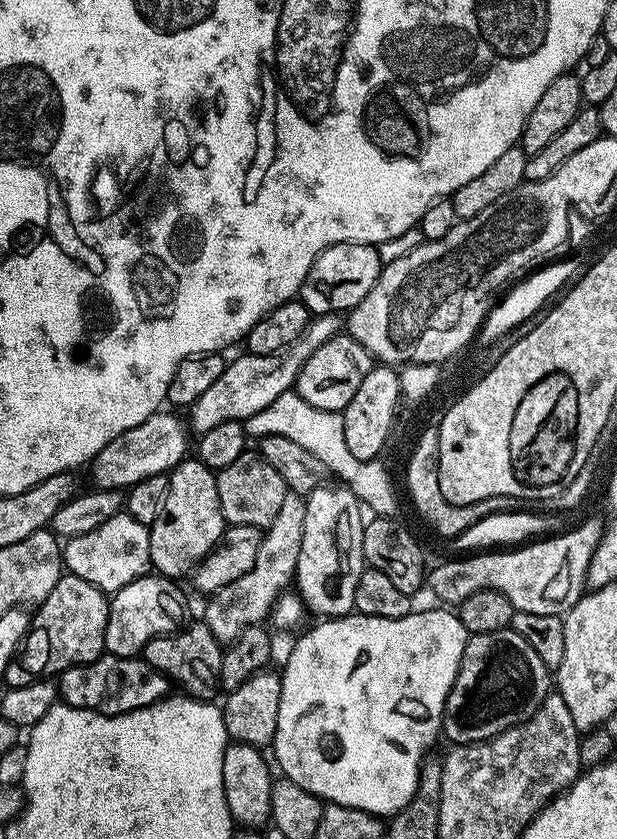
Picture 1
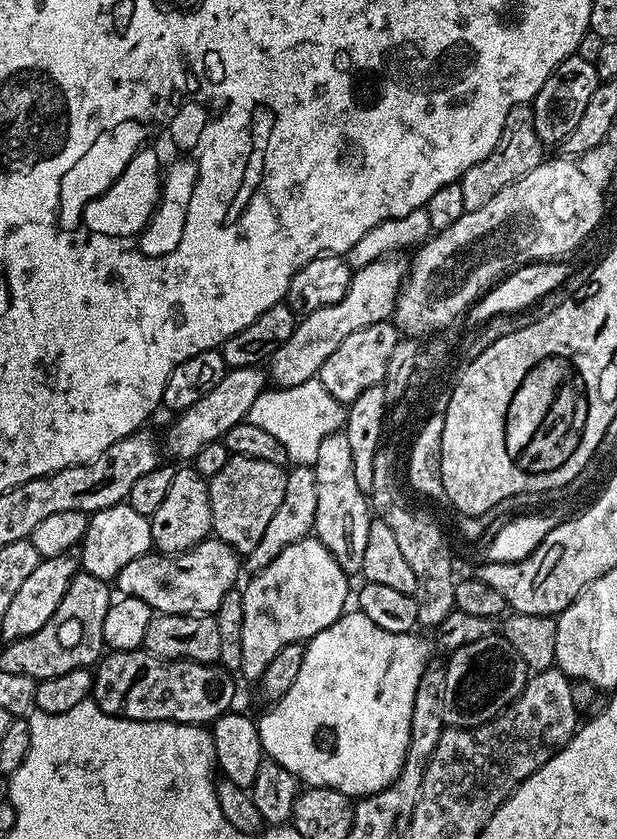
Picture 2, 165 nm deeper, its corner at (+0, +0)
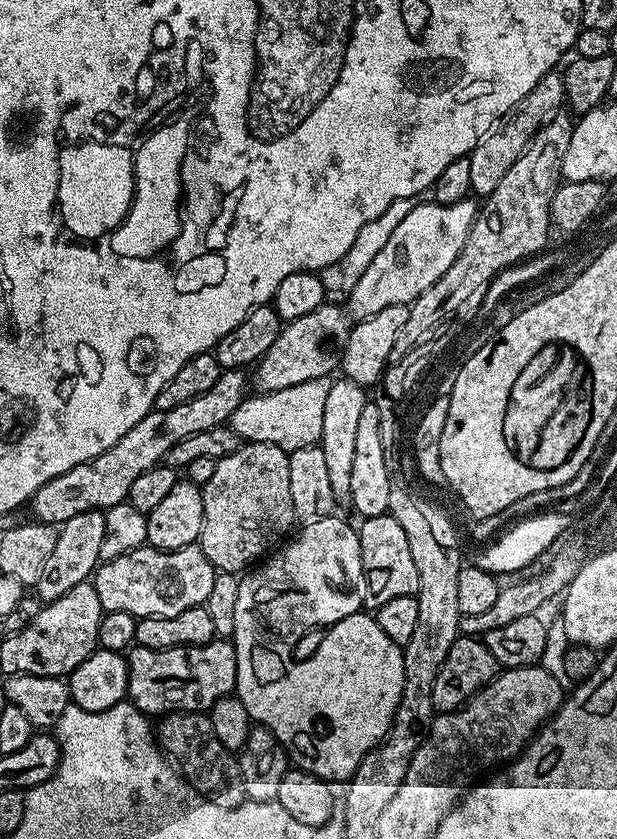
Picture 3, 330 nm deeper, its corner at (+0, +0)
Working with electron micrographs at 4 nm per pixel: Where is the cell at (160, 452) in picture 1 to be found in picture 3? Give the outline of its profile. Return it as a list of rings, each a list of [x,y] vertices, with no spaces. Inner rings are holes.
[[[325,302],[318,306],[318,310],[310,310],[310,314],[305,314],[303,318],[287,321],[281,327],[278,338],[274,341],[274,346],[266,350],[266,354],[261,360],[257,360],[250,380],[257,393],[273,392],[274,390],[286,390],[286,386],[298,386],[298,382],[310,382],[314,378],[323,376],[331,377],[332,371],[340,368],[340,358],[344,355],[344,347],[348,341],[350,331],[350,317],[343,307],[340,308],[332,302]]]

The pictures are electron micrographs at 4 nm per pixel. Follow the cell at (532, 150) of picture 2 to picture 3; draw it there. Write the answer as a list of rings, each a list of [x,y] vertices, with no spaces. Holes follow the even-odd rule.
[[[556,70],[548,72],[538,82],[538,86],[534,86],[534,90],[530,90],[530,94],[522,98],[522,102],[510,109],[500,119],[499,124],[487,136],[482,137],[478,146],[474,146],[474,150],[468,153],[472,192],[480,198],[490,195],[494,186],[502,182],[506,170],[510,170],[510,166],[514,166],[514,162],[518,162],[518,158],[527,150],[536,137],[536,131],[543,124],[549,124],[555,116],[561,115],[565,104],[563,75]]]

